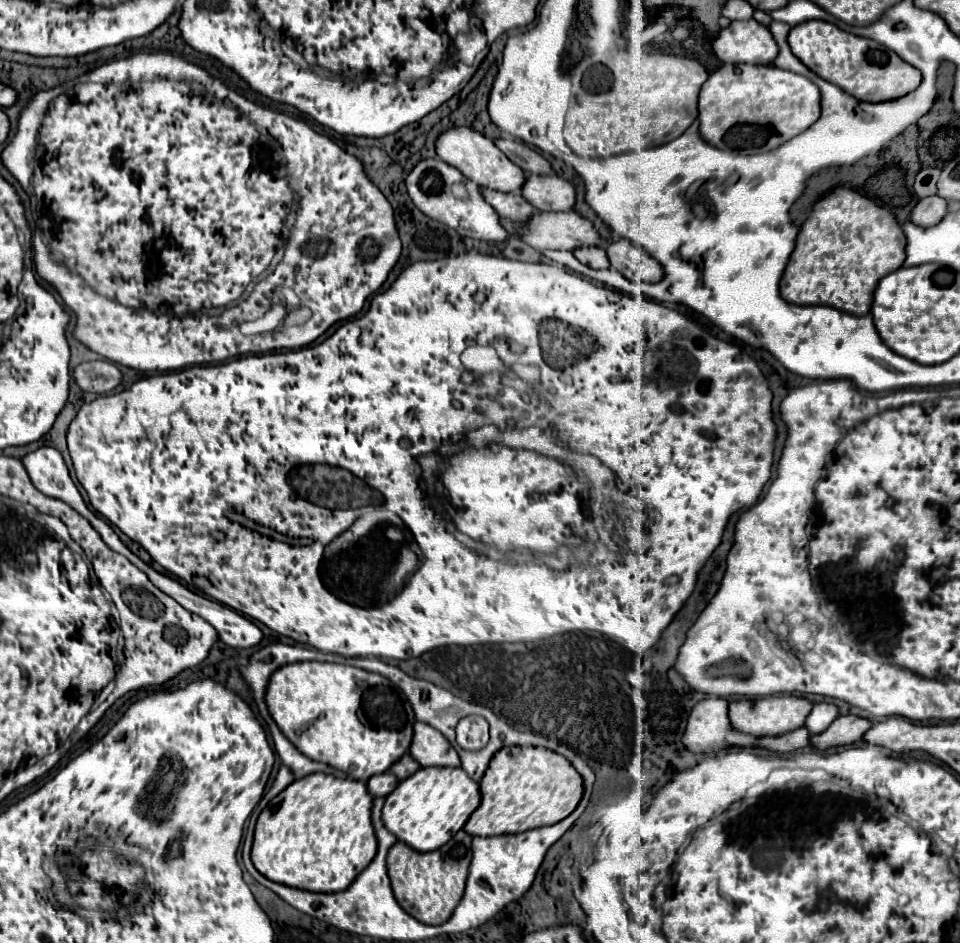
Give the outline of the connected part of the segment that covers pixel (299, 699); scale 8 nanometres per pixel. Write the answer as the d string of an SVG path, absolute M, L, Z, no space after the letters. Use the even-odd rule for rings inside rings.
M304 661L278 669L266 691L268 711L280 725L282 733L310 759L328 763L348 773L350 779L366 781L368 777L386 773L404 753L408 753L414 737L414 713L408 699L386 677L350 665Z

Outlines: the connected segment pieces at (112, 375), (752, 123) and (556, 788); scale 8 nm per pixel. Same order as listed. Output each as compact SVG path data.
M90 361L74 369L76 383L84 391L92 393L110 393L122 383L122 371L110 361Z
M724 63L702 85L698 109L704 141L724 151L754 155L780 147L816 123L820 117L820 91L804 75L774 65Z
M502 747L480 781L482 803L464 831L470 835L510 835L546 827L568 817L584 795L584 779L572 763L544 747Z

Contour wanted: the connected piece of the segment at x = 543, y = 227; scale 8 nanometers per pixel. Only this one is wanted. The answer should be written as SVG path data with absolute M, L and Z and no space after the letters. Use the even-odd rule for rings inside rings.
M576 211L570 213L540 213L528 227L522 229L522 237L534 249L560 249L576 251L580 247L602 247L606 249L608 241L600 237L592 221L582 217Z

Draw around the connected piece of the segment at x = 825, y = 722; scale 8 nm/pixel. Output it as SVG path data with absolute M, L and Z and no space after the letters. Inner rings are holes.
M816 703L812 713L806 719L806 727L810 733L822 733L824 729L828 729L828 725L838 717L838 707L834 703Z

